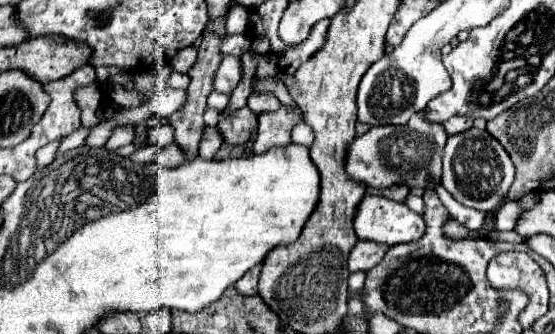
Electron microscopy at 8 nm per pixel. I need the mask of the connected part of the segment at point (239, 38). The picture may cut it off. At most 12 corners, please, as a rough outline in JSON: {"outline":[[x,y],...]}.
{"outline":[[246,34],[226,36],[222,42],[224,54],[242,56],[250,50]]}

